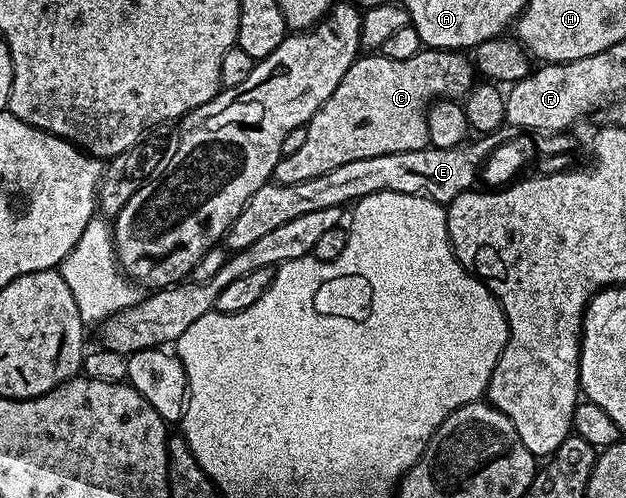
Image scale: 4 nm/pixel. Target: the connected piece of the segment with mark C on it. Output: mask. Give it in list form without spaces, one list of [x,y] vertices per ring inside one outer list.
[[[423,50],[412,58],[397,60],[381,54],[362,54],[354,65],[340,78],[340,86],[316,110],[306,125],[306,137],[296,154],[288,154],[274,168],[273,183],[291,184],[320,178],[344,162],[357,162],[360,158],[376,158],[380,154],[396,154],[404,150],[420,150],[429,145],[426,111],[439,98],[462,98],[476,83],[476,69],[469,55],[458,50]]]

